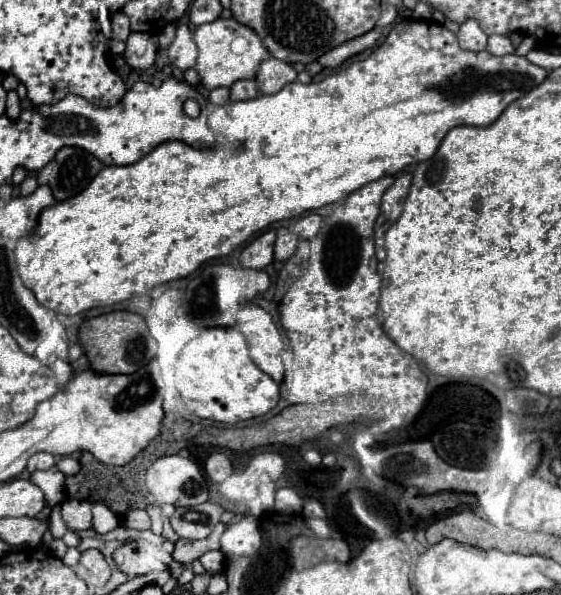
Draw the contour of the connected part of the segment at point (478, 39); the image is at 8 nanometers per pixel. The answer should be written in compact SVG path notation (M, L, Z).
M466 20L460 26L458 40L464 50L486 50L486 46L488 46L488 36L480 28L480 24L474 20Z

